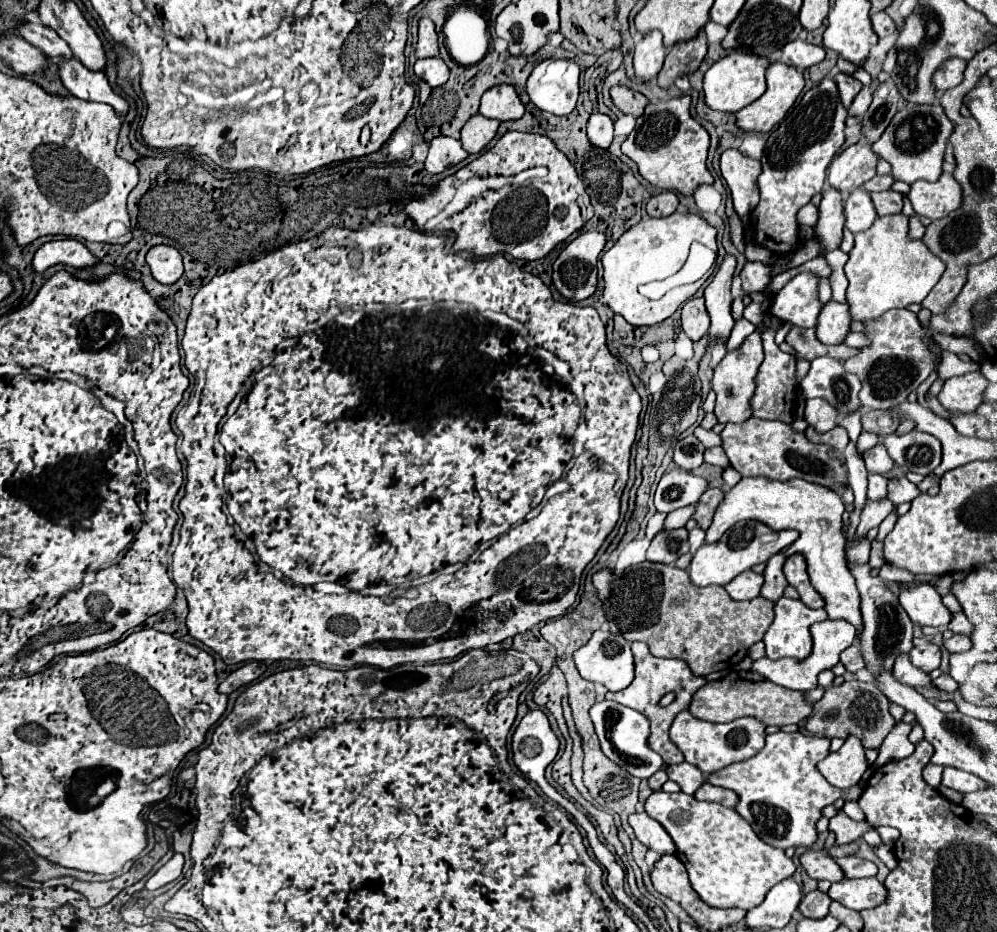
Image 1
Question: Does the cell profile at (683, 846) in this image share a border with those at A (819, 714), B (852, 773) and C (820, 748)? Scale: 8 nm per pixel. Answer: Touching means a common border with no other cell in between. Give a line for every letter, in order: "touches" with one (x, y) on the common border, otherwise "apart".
A: apart
B: apart
C: touches (756, 833)

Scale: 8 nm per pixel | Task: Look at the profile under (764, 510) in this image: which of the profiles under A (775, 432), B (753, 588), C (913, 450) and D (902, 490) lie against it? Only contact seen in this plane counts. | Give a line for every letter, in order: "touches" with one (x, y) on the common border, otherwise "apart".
A: touches (791, 479)
B: apart
C: apart
D: apart

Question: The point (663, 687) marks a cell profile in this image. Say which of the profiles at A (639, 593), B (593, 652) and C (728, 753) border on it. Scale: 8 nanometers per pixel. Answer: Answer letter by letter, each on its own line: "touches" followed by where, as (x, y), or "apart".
A: touches (667, 658)
B: touches (633, 672)
C: touches (671, 739)

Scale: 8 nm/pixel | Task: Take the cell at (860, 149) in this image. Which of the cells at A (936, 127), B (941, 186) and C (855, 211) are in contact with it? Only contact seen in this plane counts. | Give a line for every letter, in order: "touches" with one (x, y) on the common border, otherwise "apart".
A: touches (874, 151)
B: apart
C: touches (854, 190)

